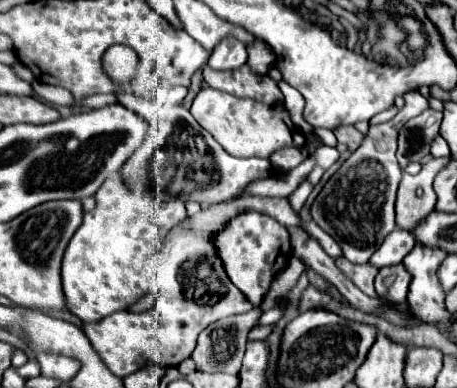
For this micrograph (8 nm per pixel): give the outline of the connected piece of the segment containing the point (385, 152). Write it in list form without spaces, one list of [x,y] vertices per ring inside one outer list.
[[[419,91],[405,93],[403,99],[405,107],[391,121],[369,127],[361,147],[353,151],[347,163],[343,163],[341,169],[325,183],[311,205],[313,221],[321,229],[329,231],[329,235],[341,245],[343,255],[353,263],[367,263],[383,243],[385,235],[395,227],[395,193],[401,177],[401,169],[395,165],[397,133],[411,117],[417,117],[429,107],[427,99]]]

